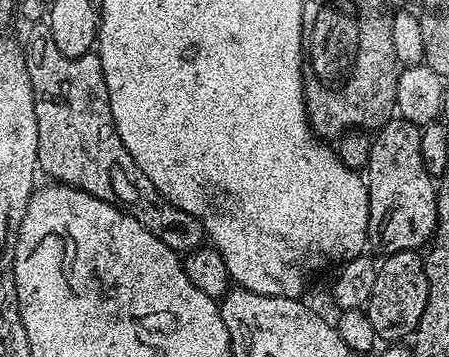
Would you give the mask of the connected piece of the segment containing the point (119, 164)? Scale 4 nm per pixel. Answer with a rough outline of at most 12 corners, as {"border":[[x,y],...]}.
{"border":[[36,54],[38,166],[177,252],[203,224],[112,122],[100,55]]}

